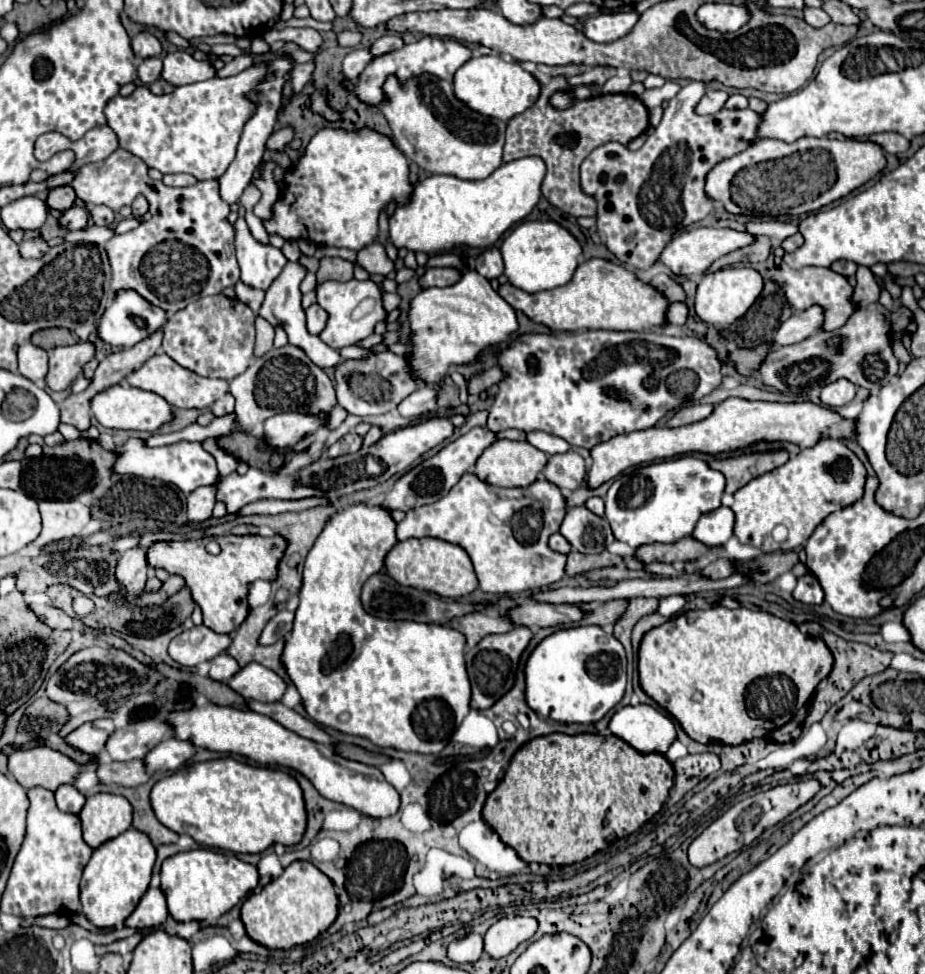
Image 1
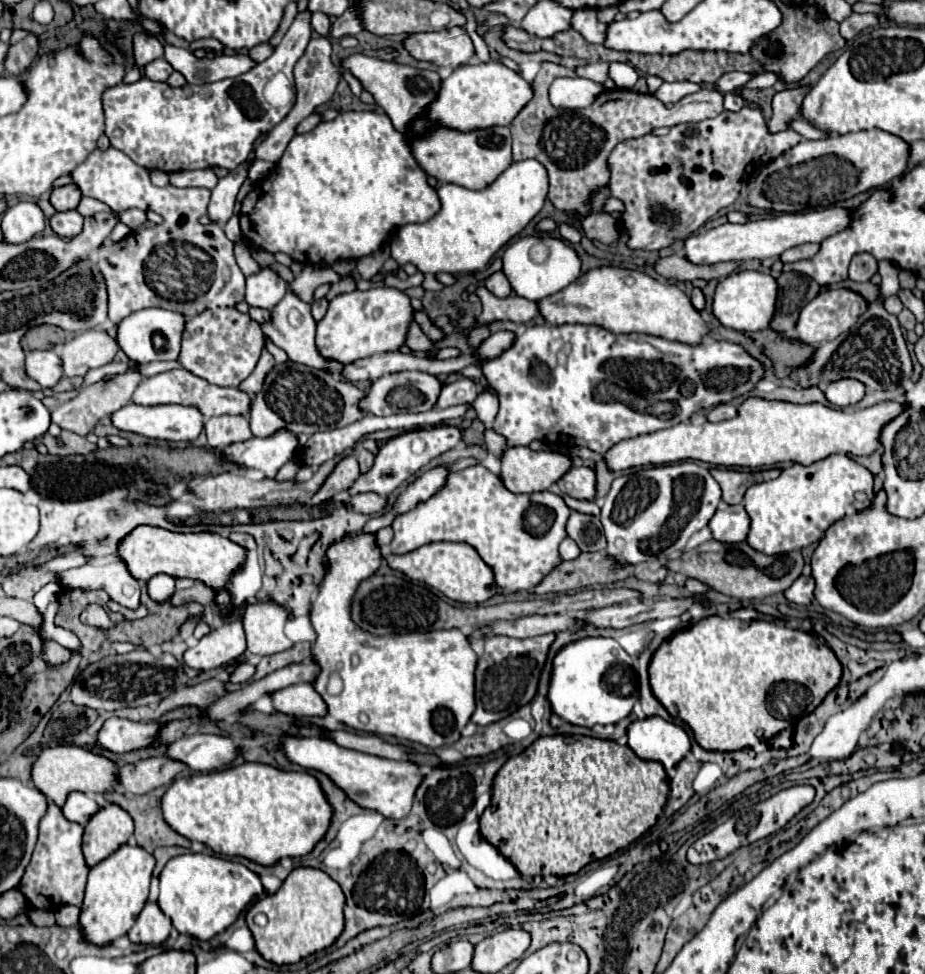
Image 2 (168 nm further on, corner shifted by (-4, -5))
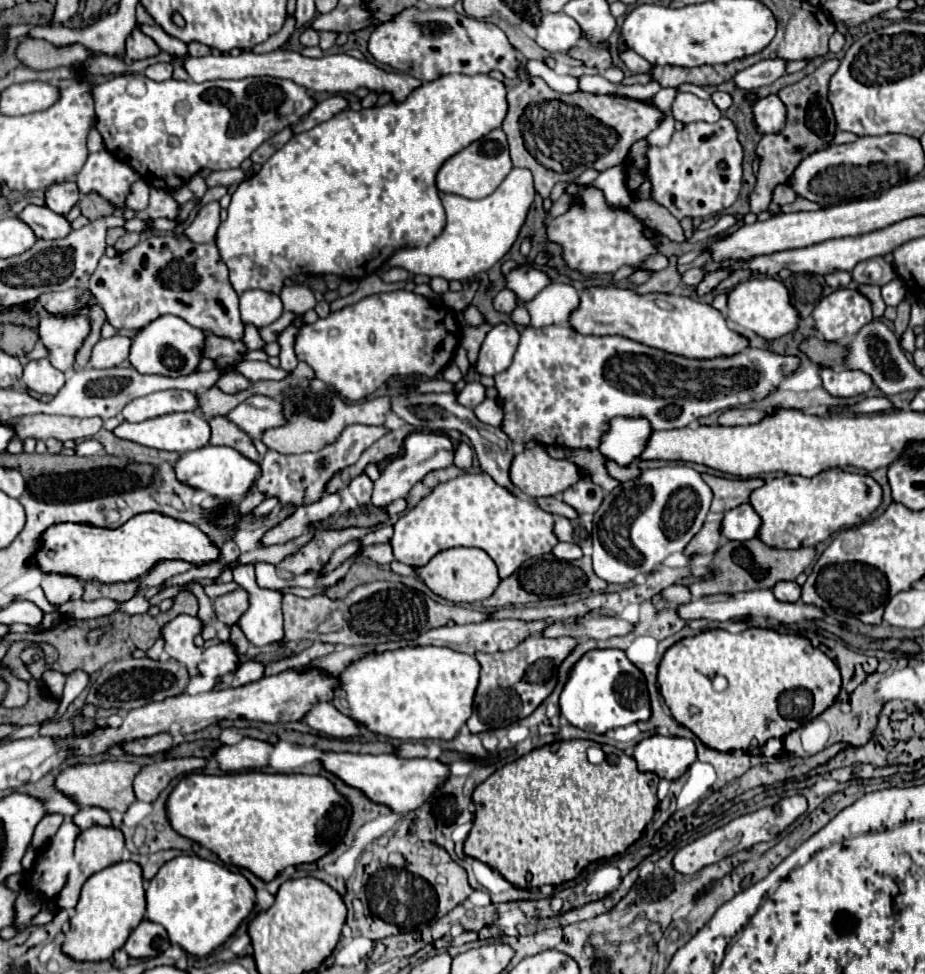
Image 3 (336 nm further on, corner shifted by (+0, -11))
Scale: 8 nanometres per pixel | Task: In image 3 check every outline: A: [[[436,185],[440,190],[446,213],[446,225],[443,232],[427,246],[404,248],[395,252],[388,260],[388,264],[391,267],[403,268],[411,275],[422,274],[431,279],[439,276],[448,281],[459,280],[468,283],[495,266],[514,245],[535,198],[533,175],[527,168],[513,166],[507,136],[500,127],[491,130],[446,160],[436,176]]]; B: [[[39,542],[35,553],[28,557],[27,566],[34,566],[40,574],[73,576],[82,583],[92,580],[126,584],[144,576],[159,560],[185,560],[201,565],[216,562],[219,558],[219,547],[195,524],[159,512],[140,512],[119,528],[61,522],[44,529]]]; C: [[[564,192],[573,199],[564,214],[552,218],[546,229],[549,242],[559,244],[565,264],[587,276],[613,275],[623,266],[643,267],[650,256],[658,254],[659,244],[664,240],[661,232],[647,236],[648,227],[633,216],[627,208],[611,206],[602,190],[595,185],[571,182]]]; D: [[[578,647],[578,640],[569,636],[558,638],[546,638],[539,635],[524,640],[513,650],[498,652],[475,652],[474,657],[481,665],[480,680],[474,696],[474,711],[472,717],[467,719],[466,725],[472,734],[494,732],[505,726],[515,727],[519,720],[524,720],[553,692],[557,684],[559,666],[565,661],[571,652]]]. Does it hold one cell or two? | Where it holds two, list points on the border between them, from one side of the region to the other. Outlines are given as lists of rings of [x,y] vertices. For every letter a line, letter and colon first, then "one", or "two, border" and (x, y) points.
A: two, border (513, 166), (496, 188), (484, 197), (470, 198), (447, 192), (441, 194)
B: one
C: one
D: one

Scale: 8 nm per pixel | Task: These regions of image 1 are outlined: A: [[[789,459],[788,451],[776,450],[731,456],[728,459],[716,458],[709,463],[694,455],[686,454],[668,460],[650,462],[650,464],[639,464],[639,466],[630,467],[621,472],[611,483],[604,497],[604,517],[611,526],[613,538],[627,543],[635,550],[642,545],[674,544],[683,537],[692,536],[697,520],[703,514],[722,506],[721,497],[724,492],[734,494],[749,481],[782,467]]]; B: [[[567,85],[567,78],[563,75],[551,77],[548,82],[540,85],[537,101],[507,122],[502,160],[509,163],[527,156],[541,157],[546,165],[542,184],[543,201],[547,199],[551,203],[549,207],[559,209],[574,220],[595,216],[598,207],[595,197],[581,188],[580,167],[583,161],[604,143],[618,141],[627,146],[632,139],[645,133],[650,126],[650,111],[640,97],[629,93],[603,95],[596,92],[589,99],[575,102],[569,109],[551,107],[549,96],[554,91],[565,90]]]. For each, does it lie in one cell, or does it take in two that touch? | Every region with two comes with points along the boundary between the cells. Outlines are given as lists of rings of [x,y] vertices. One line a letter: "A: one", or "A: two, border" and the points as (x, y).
A: two, border (708, 463), (711, 468), (718, 470), (723, 475), (724, 491)
B: one

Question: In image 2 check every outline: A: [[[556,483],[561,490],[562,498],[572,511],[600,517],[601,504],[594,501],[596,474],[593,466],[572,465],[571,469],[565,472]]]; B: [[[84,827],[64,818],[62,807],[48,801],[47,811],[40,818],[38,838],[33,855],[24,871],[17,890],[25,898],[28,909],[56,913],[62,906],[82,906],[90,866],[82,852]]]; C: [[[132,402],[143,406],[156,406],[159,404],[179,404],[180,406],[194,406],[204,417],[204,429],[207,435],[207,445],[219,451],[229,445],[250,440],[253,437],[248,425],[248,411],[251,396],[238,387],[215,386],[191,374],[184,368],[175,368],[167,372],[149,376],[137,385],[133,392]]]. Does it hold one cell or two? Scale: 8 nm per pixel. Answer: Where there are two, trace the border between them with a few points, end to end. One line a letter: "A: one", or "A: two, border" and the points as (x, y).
A: two, border (562, 495), (571, 495), (579, 499), (593, 501)
B: one
C: two, border (247, 415), (242, 413), (224, 413), (211, 416), (205, 420)

